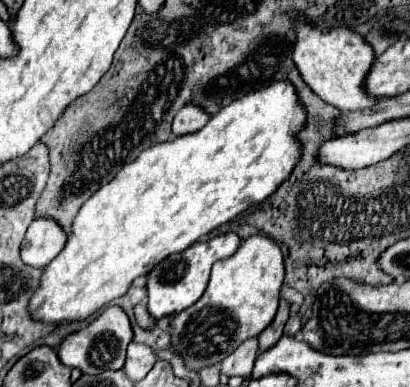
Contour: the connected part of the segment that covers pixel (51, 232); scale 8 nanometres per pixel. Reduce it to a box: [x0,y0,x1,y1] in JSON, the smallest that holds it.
[22,218,68,266]

